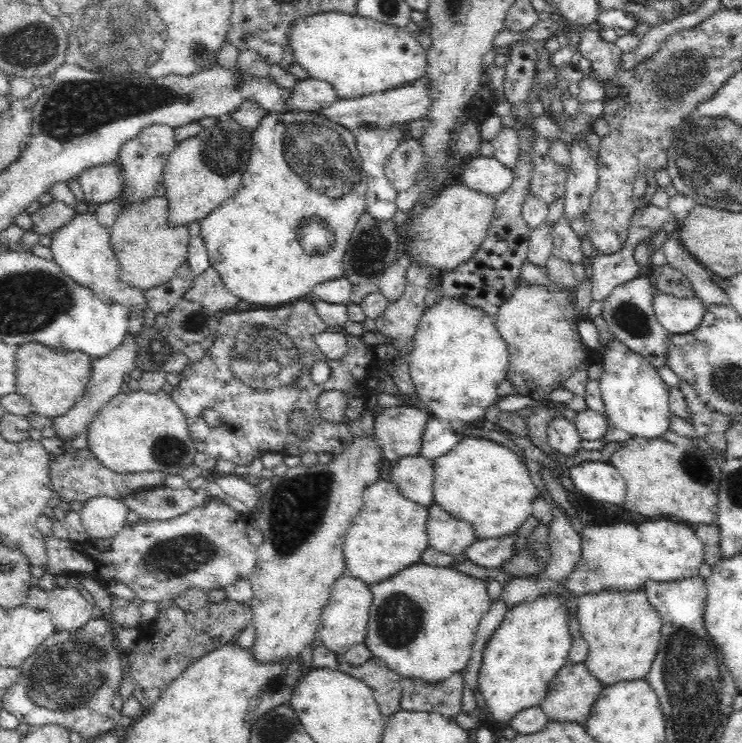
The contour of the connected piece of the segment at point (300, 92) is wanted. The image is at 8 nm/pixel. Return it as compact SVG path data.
M300 79L289 92L287 110L293 113L320 112L337 98L328 83L311 79Z

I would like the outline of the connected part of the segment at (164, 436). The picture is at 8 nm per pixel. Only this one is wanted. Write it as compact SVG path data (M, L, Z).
M130 390L116 394L102 405L87 432L88 450L104 468L116 473L162 471L169 475L180 474L193 463L197 453L182 410L163 390L155 393Z

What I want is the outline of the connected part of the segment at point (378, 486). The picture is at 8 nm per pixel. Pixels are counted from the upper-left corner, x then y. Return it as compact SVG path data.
M379 478L369 484L363 492L362 506L355 516L352 526L345 534L342 552L344 556L345 571L356 580L363 580L366 584L376 584L388 580L399 570L420 563L420 553L429 546L427 541L427 508L408 500L394 484Z

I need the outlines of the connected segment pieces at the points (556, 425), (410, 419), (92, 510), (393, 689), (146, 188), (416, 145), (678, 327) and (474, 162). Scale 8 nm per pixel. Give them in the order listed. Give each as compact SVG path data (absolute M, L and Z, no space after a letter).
M562 413L548 422L547 440L550 448L565 456L574 454L582 447L582 440L573 422L567 420Z
M407 405L385 408L374 421L375 440L379 444L381 455L390 463L403 456L418 455L424 431L431 418L429 413Z
M96 497L84 502L80 518L90 538L112 538L126 524L129 512L123 499Z
M370 658L364 664L354 665L350 673L354 678L365 682L370 688L380 714L388 718L395 712L400 712L402 678L377 658Z
M153 124L144 127L138 135L120 147L116 159L122 186L116 201L123 209L152 197L165 196L165 186L163 185L164 165L178 143L176 141L176 131L172 127L165 124Z
M409 137L389 156L384 172L397 193L408 190L418 180L424 164L424 149L419 140Z
M659 291L652 296L652 311L656 321L671 335L698 328L704 318L704 307L700 298L684 300Z
M482 155L468 161L458 178L462 185L492 198L504 194L512 186L513 180L512 170L496 158Z

